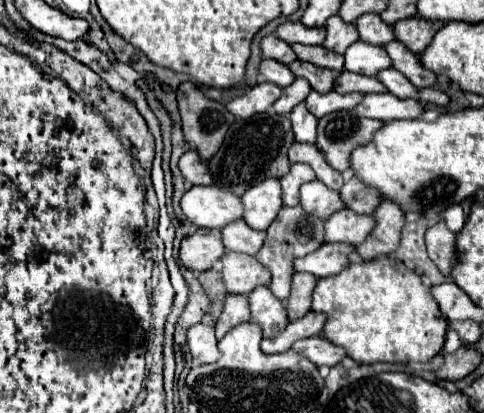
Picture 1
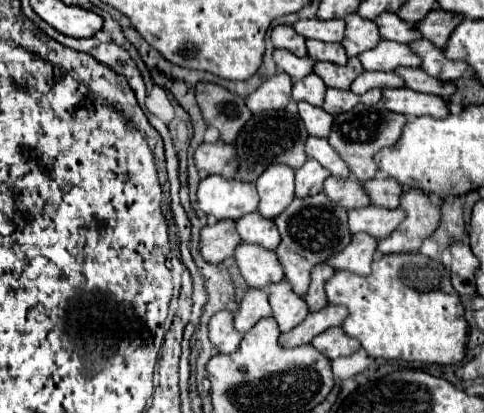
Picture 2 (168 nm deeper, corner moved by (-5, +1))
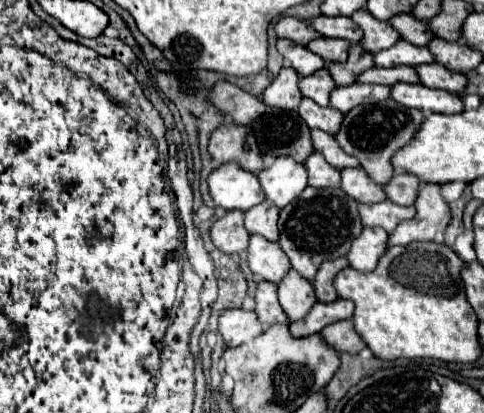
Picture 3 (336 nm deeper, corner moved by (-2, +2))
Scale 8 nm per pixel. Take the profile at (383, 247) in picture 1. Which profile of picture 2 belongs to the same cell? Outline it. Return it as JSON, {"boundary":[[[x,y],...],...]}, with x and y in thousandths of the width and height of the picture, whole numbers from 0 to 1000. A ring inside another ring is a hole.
{"boundary":[[[837,462],[829,472],[829,506],[837,511],[833,540],[804,574],[779,579],[783,613],[857,608],[890,569],[907,540],[907,496],[895,496],[870,462]]]}

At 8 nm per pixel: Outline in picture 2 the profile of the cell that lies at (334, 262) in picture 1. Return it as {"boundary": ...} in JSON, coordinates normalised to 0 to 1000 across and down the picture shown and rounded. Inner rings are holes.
{"boundary":[[[738,564],[725,574],[725,588],[709,608],[680,622],[671,637],[688,651],[717,651],[738,666],[758,666],[767,656],[775,598],[779,598],[775,574],[754,569],[754,564]]]}

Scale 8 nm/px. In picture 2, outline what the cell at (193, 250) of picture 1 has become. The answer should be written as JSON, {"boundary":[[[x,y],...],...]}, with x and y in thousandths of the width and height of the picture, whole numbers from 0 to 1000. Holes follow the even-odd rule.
{"boundary":[[[448,535],[415,554],[415,622],[428,637],[461,637],[469,622],[481,622],[486,598],[498,588],[498,574],[486,559],[486,535]]]}

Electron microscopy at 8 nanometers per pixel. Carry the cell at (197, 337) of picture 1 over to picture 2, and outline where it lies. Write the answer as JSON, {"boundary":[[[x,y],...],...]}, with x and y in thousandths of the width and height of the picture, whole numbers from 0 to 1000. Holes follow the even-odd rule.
{"boundary":[[[457,753],[457,758],[436,768],[436,777],[432,777],[432,826],[452,855],[461,855],[461,860],[481,855],[494,840],[498,816],[502,811],[490,806],[486,792],[481,792],[481,763],[473,753]]]}

